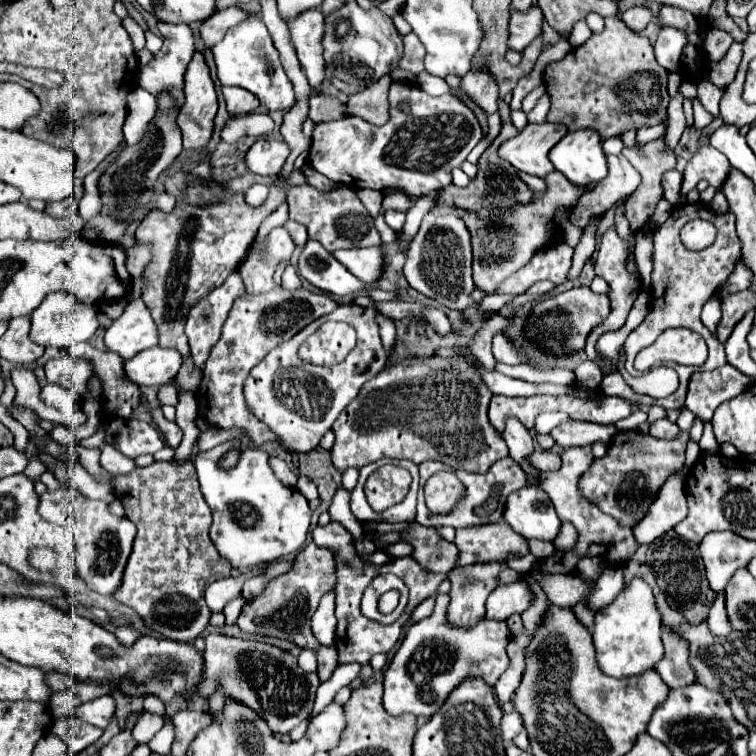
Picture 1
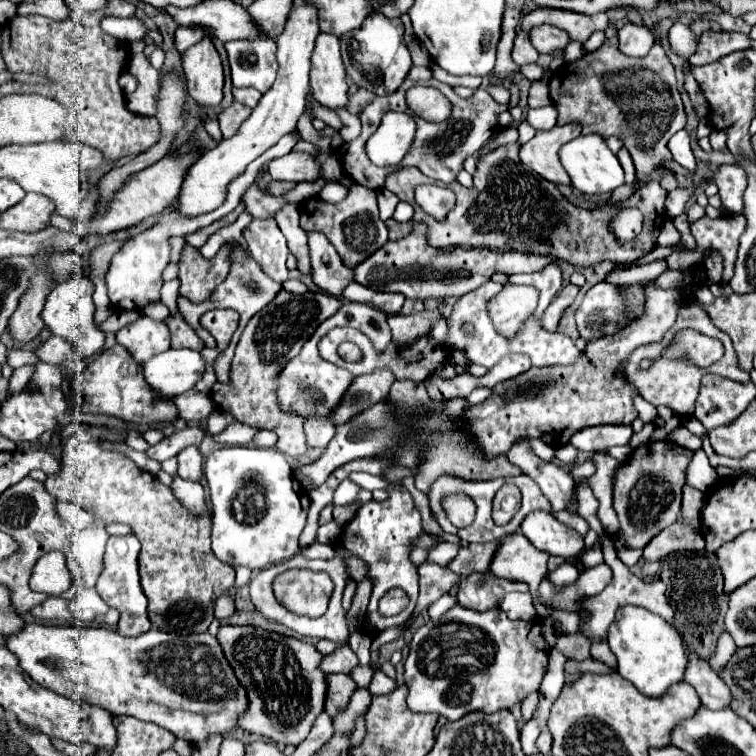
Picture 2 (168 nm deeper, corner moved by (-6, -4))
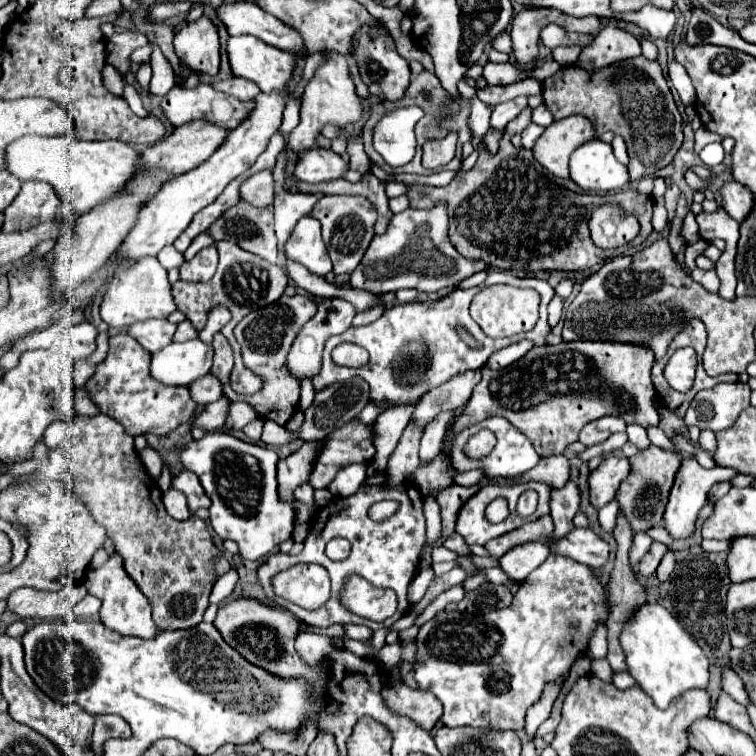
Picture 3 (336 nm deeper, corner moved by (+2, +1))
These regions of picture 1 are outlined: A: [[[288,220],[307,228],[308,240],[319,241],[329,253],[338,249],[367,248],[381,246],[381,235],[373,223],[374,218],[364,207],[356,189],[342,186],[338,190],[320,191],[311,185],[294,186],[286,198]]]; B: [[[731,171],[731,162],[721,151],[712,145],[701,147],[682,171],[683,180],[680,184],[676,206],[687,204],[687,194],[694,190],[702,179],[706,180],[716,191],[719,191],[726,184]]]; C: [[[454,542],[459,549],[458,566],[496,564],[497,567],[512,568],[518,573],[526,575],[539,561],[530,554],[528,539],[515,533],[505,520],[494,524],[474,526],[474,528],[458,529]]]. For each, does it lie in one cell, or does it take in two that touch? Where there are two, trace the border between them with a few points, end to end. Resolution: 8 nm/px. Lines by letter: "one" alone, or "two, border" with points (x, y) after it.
A: one
B: one
C: two, border (529, 554), (517, 558), (513, 557), (505, 566)

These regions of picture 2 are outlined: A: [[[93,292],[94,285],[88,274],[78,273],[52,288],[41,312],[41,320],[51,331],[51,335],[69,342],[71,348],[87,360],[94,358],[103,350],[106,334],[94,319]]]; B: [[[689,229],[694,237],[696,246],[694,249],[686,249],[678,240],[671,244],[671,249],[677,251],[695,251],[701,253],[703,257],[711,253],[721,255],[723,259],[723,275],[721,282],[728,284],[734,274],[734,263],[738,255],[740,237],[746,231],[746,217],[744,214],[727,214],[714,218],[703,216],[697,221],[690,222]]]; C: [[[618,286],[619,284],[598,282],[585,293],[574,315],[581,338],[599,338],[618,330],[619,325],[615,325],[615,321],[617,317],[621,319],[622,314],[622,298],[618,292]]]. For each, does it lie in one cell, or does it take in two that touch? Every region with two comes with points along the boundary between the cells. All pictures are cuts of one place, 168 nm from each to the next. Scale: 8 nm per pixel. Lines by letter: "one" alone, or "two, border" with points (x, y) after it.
A: one
B: one
C: one

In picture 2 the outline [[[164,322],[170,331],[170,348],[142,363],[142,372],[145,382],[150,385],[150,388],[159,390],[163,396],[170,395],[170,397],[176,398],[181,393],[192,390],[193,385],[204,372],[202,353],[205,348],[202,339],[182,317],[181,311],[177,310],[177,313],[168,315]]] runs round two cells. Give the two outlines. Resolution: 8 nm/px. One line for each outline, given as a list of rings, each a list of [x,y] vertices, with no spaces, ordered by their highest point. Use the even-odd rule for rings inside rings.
[[[177,310],[177,313],[168,315],[164,322],[170,331],[170,348],[188,348],[200,353],[205,351],[202,339],[187,324],[181,311]]]
[[[169,348],[142,363],[142,372],[145,382],[150,385],[150,388],[159,390],[163,393],[163,396],[170,395],[170,397],[176,398],[181,393],[192,390],[193,385],[204,372],[204,360],[202,353],[195,350]]]

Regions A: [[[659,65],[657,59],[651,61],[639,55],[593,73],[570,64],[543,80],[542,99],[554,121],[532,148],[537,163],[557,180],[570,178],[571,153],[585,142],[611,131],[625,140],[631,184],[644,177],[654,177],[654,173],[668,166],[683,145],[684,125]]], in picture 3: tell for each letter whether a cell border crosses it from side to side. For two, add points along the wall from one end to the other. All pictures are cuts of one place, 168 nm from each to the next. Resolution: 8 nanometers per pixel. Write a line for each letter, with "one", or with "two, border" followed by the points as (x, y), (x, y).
A: two, border (554, 121), (572, 114), (584, 115), (597, 135)

